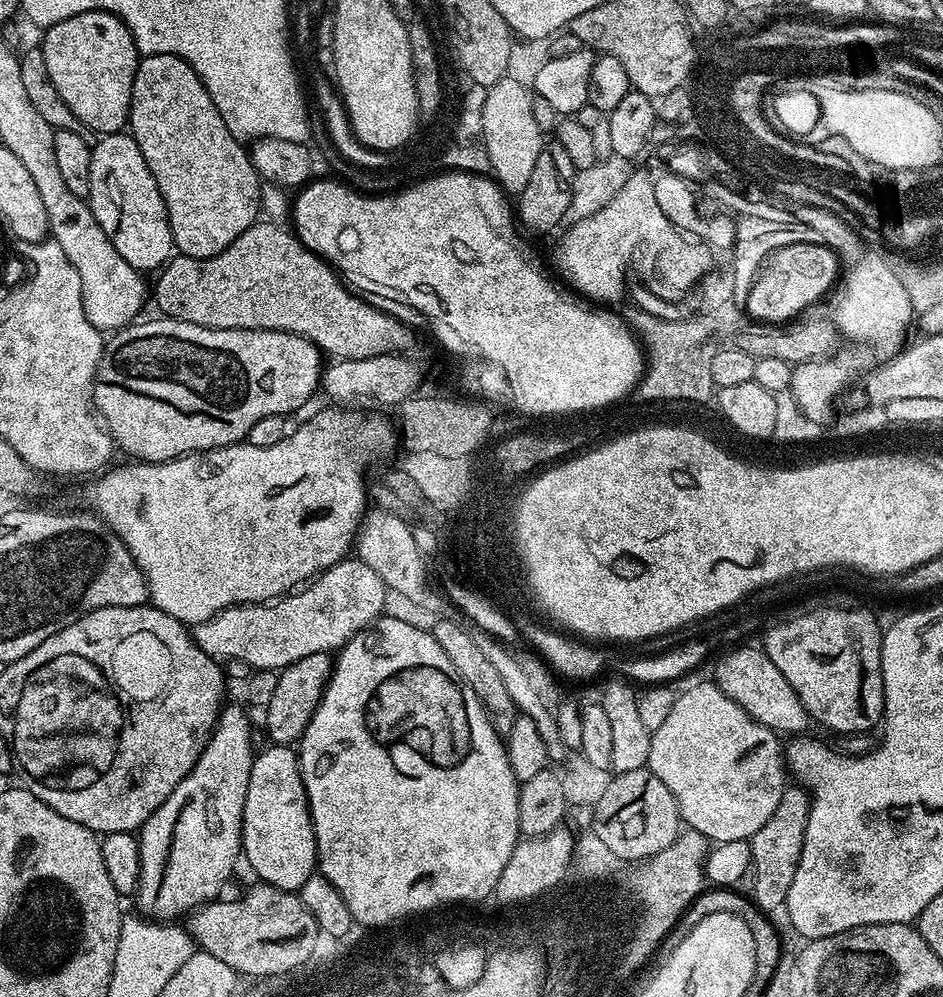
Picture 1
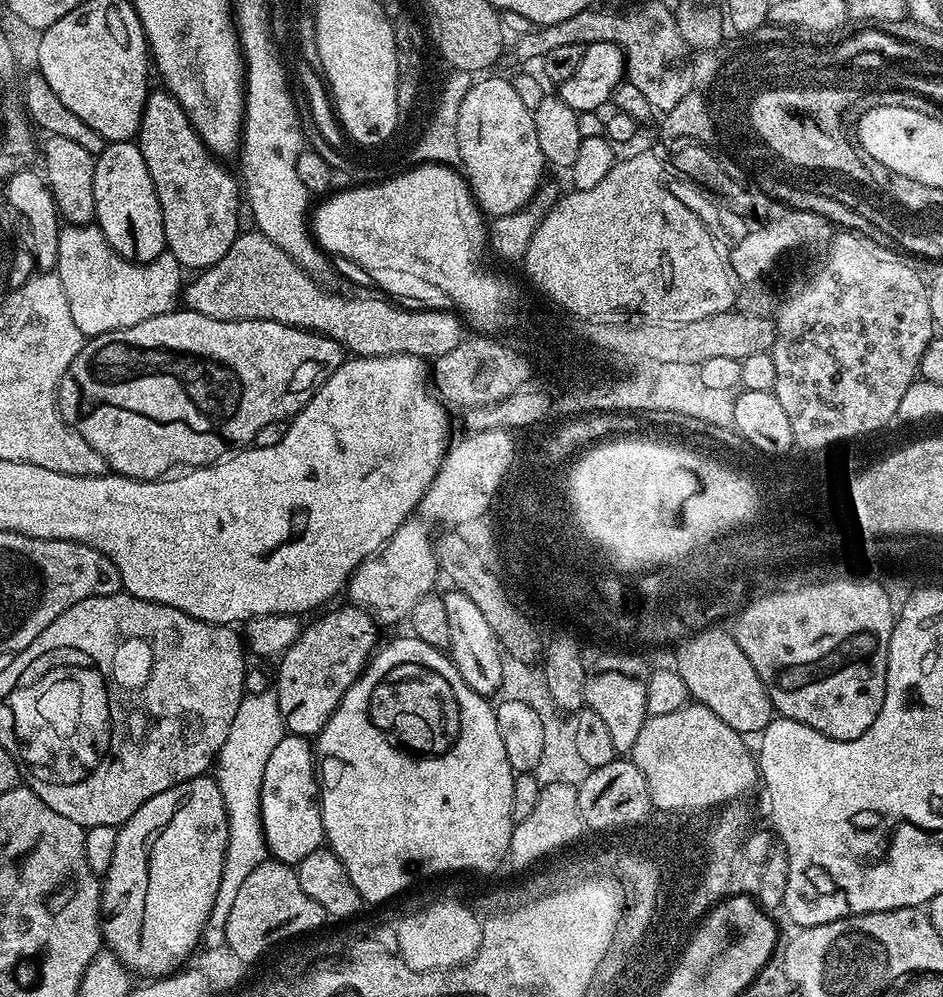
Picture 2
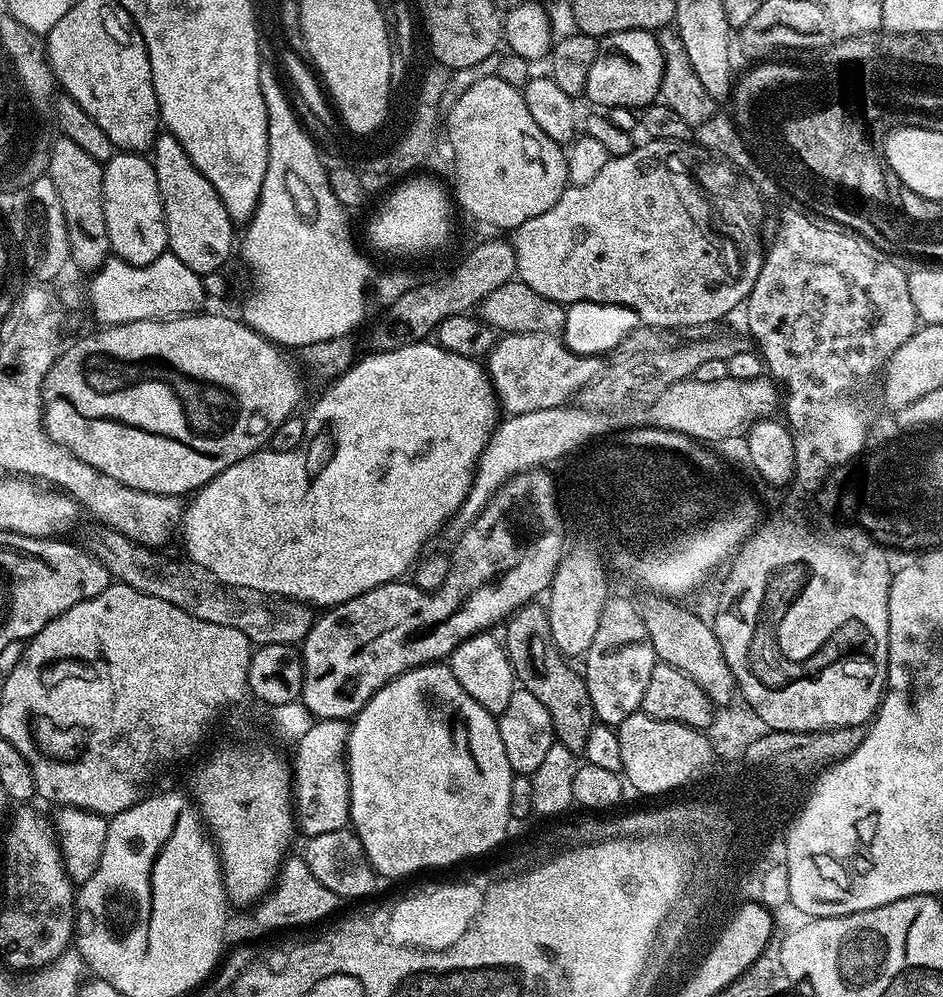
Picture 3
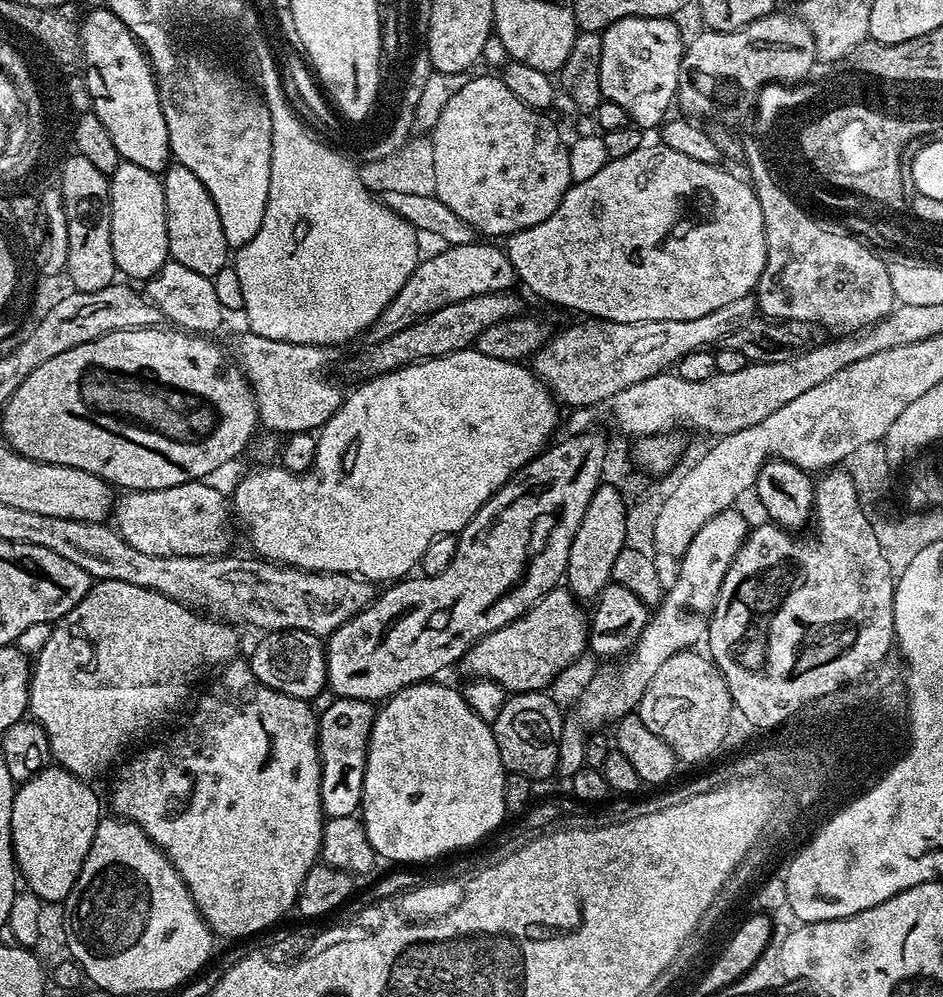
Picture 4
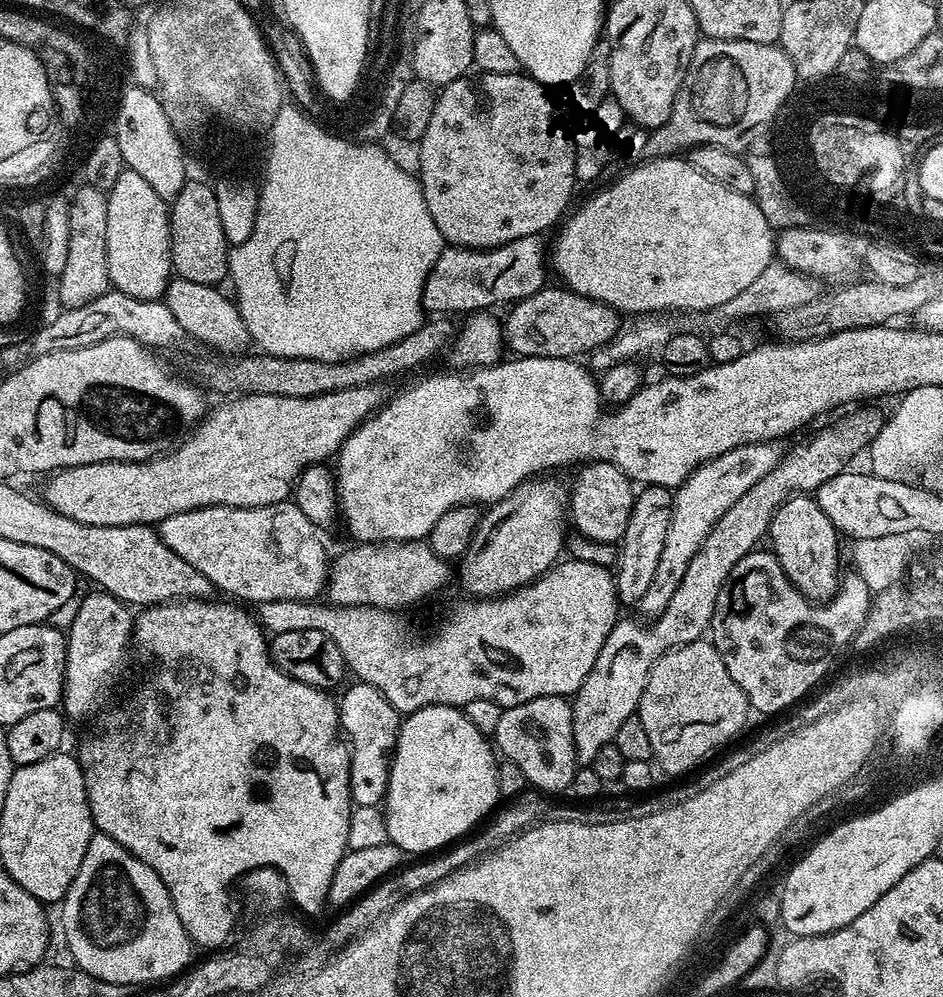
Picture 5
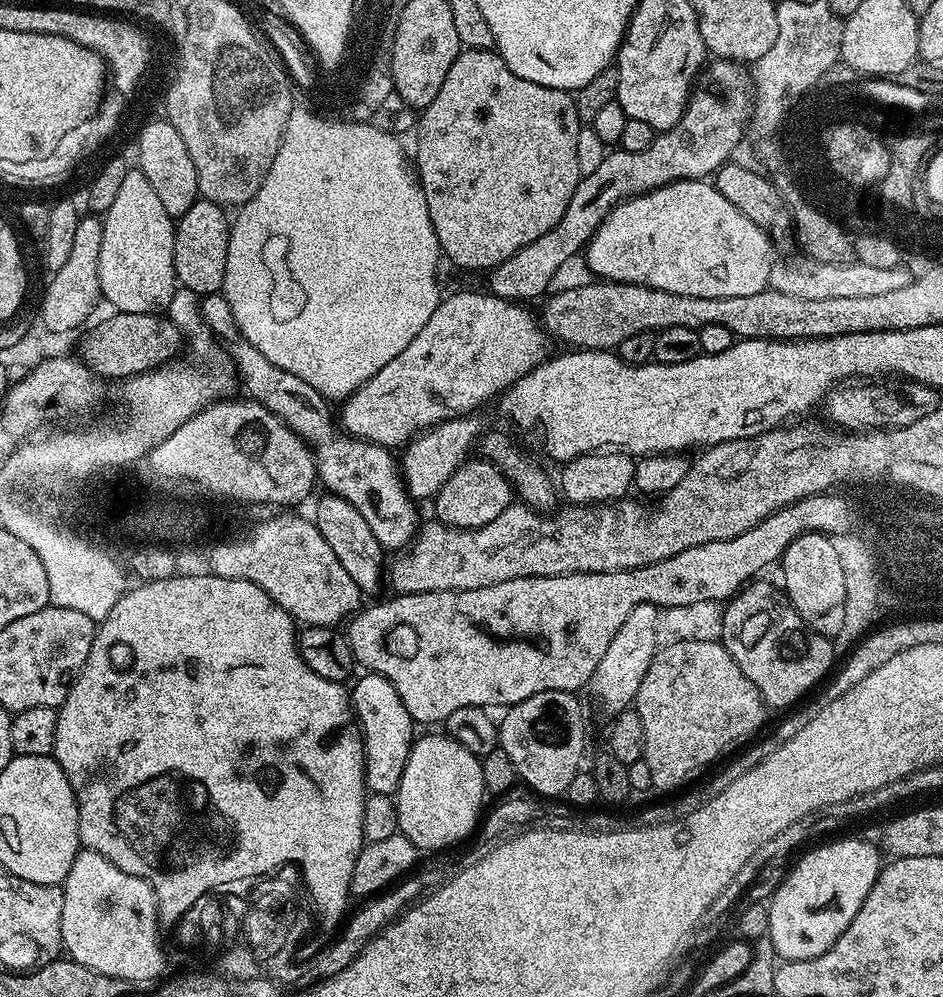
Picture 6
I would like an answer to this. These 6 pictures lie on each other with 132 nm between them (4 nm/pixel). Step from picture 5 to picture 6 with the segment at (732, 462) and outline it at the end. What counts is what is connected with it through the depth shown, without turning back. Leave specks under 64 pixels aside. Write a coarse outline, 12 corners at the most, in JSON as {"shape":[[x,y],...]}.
{"shape":[[639,604],[606,646],[590,689],[608,714],[633,707],[659,608]]}

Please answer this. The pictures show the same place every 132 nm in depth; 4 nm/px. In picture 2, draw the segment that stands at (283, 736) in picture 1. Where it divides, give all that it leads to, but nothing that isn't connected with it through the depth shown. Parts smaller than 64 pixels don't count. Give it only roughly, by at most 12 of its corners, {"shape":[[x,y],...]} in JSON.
{"shape":[[362,608],[328,612],[279,657],[285,729],[315,738],[378,647]]}

